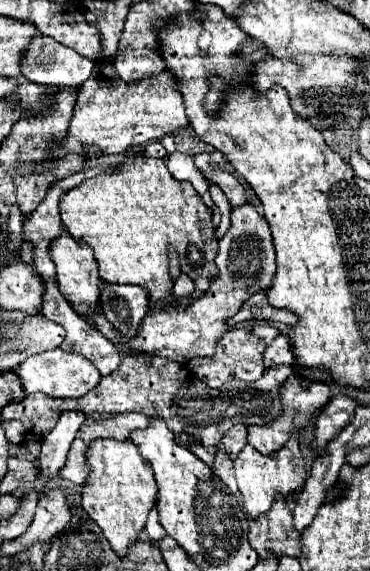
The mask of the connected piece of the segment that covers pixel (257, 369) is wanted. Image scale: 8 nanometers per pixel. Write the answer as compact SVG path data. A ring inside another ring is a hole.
M256 326L252 330L242 330L242 328L234 328L228 334L224 334L224 338L218 342L216 346L216 356L212 358L194 358L194 362L186 364L186 368L196 374L206 386L212 388L220 388L226 380L258 380L264 374L264 366L262 366L262 352L272 344L272 340L276 338L278 328L274 326Z

